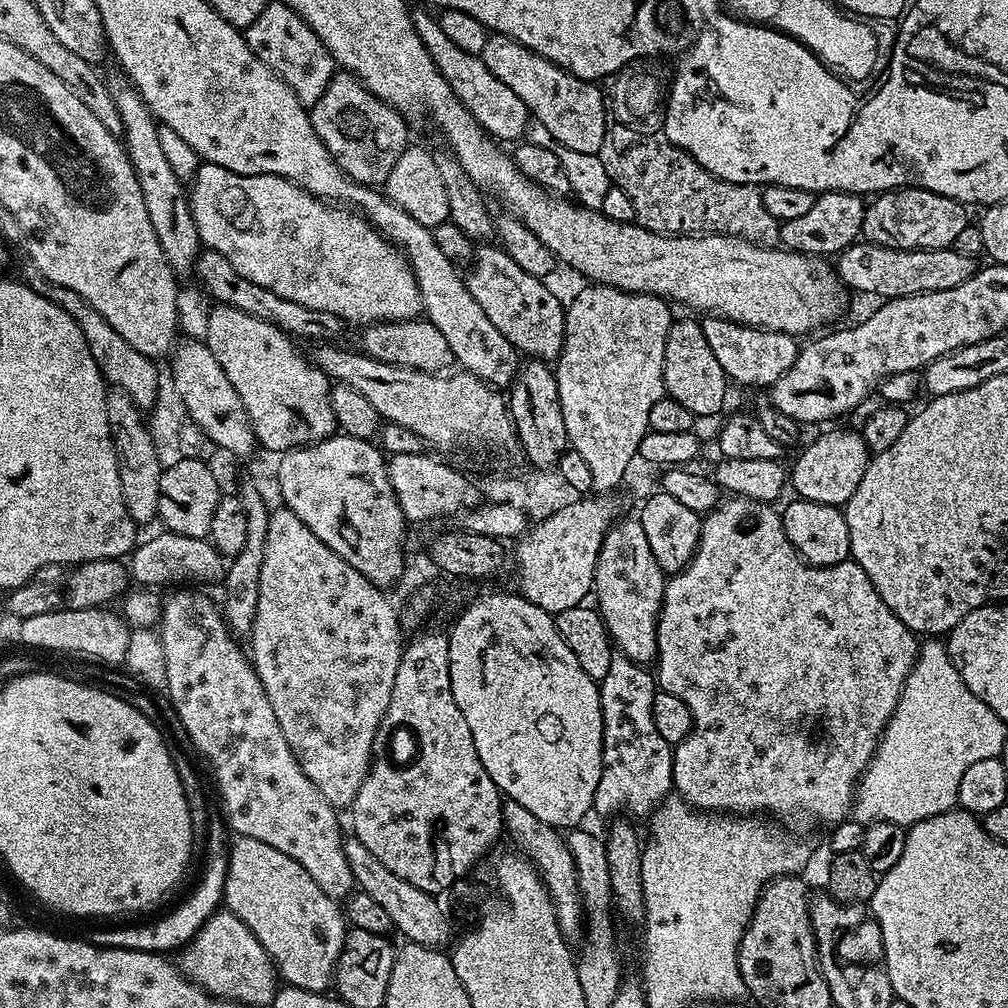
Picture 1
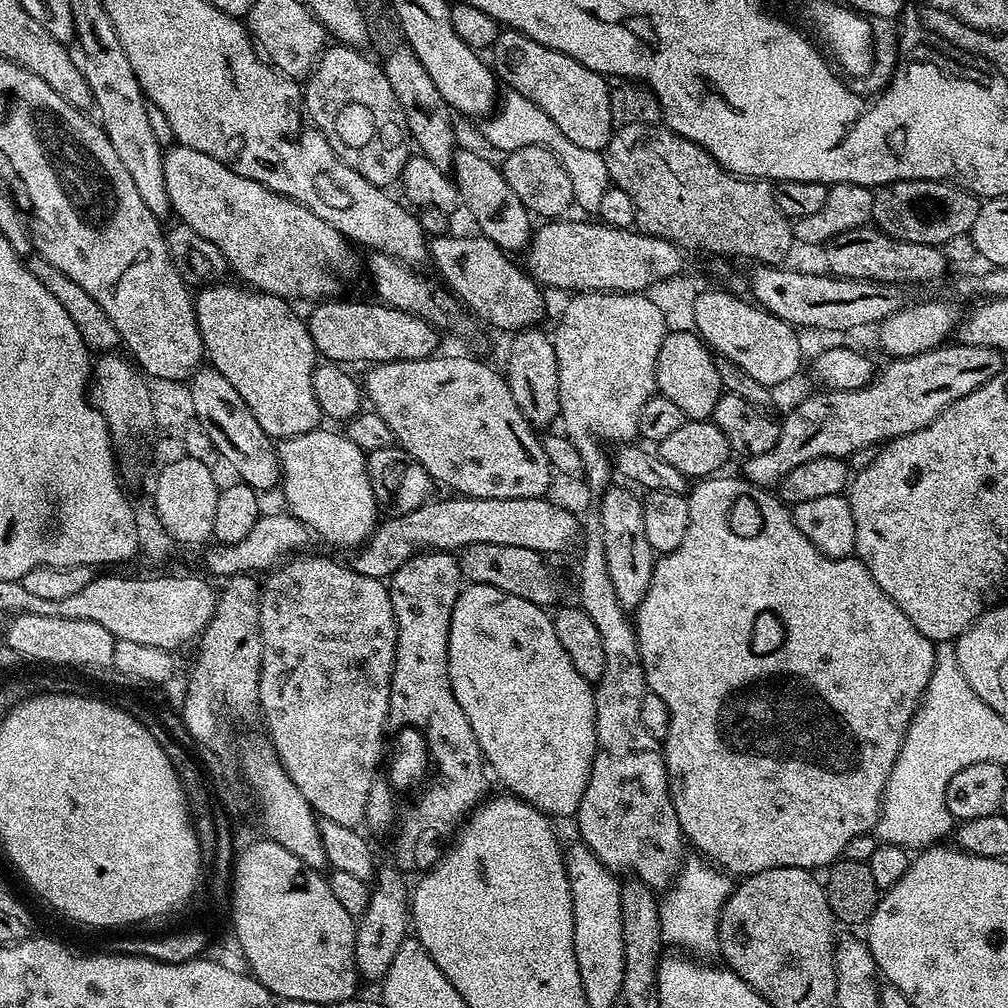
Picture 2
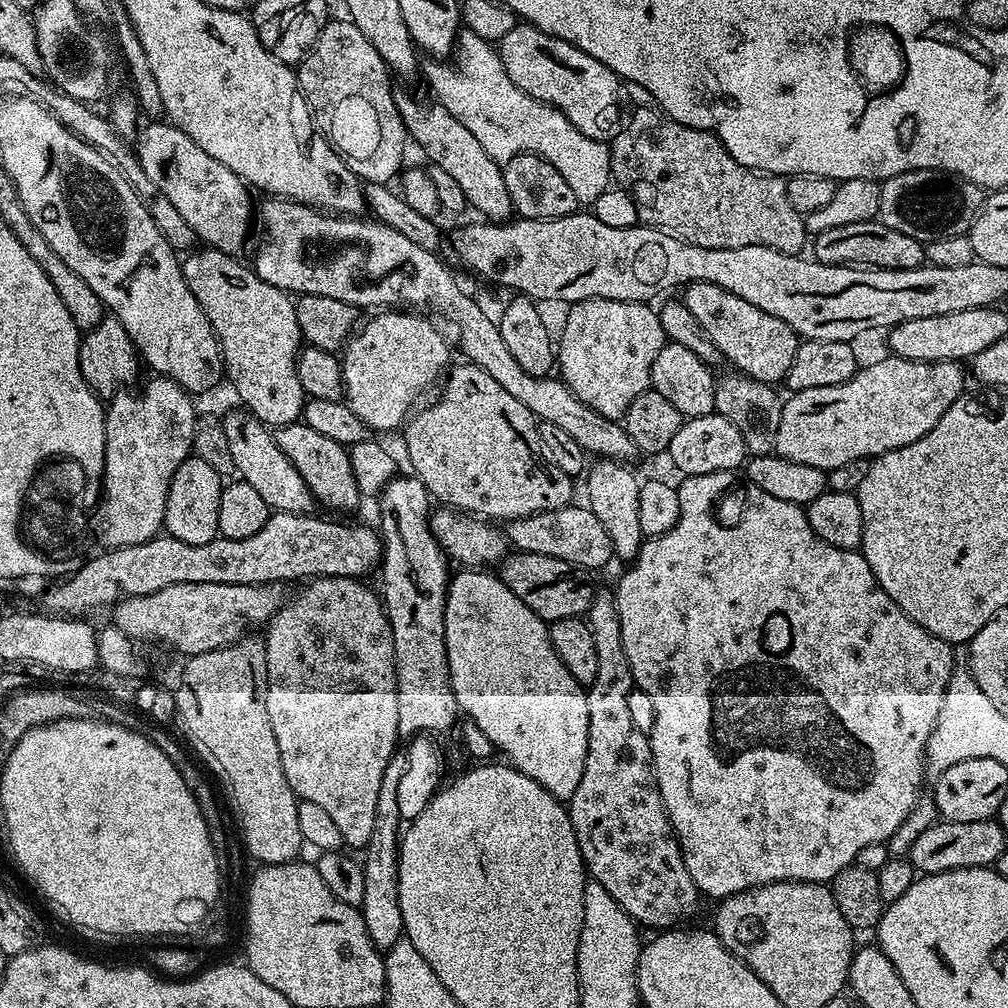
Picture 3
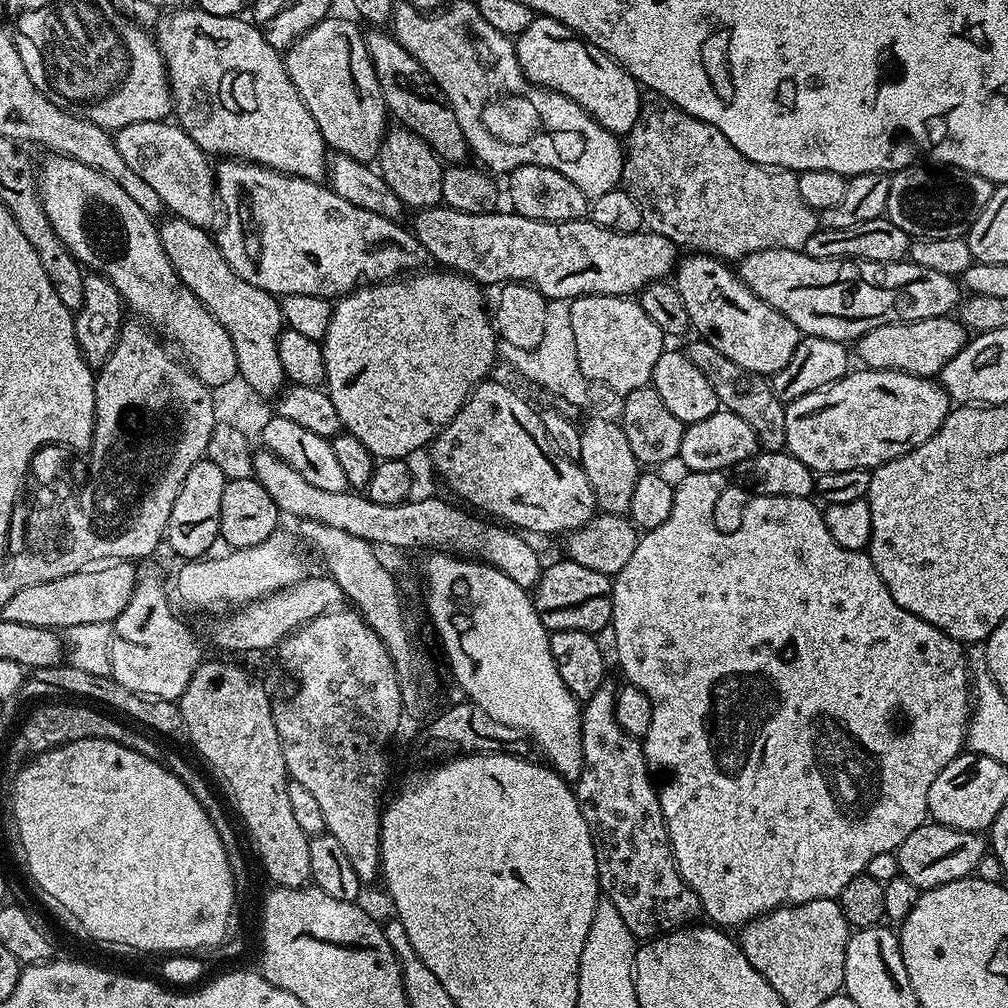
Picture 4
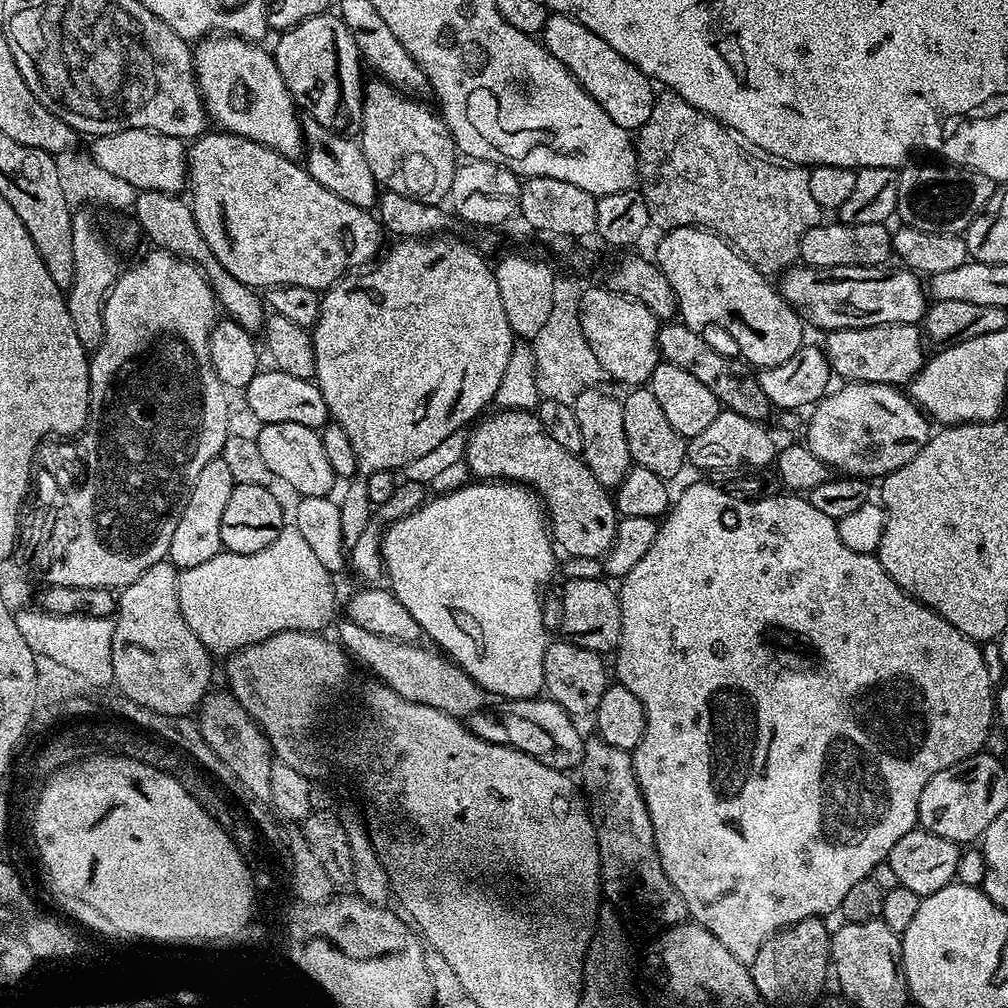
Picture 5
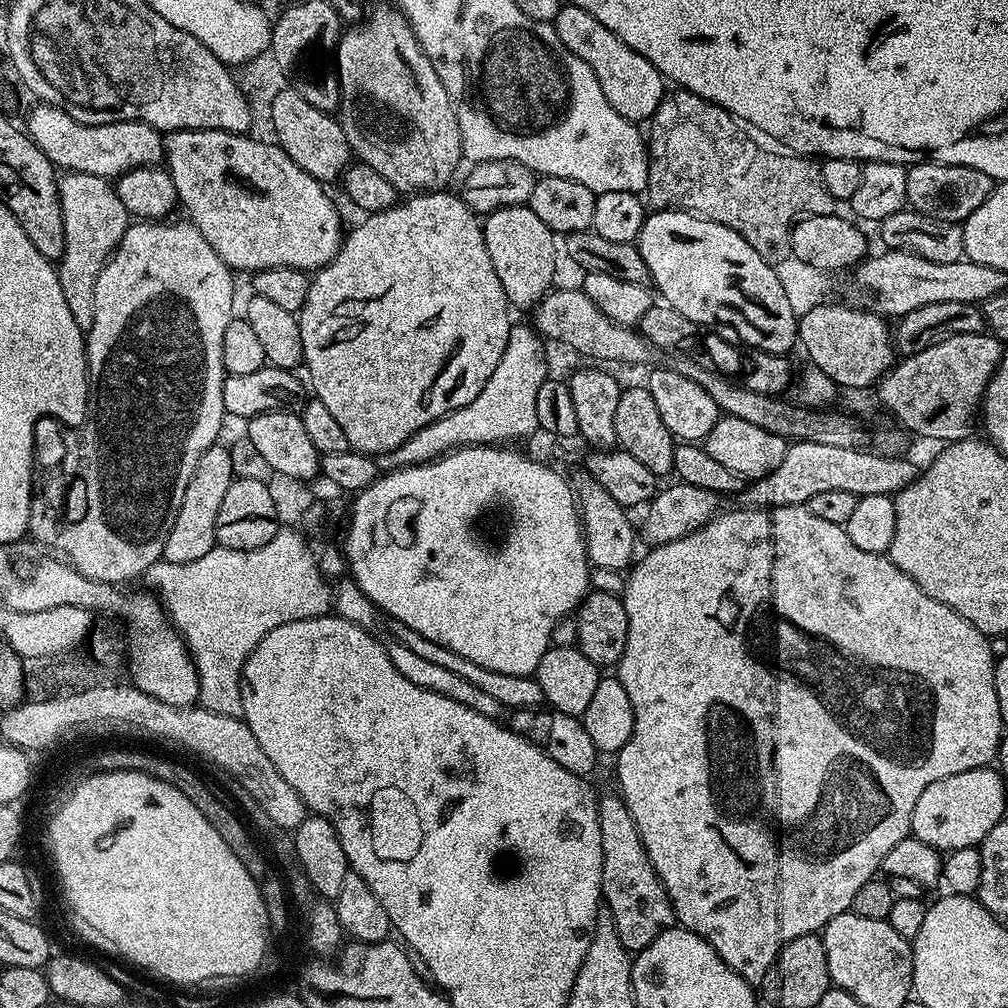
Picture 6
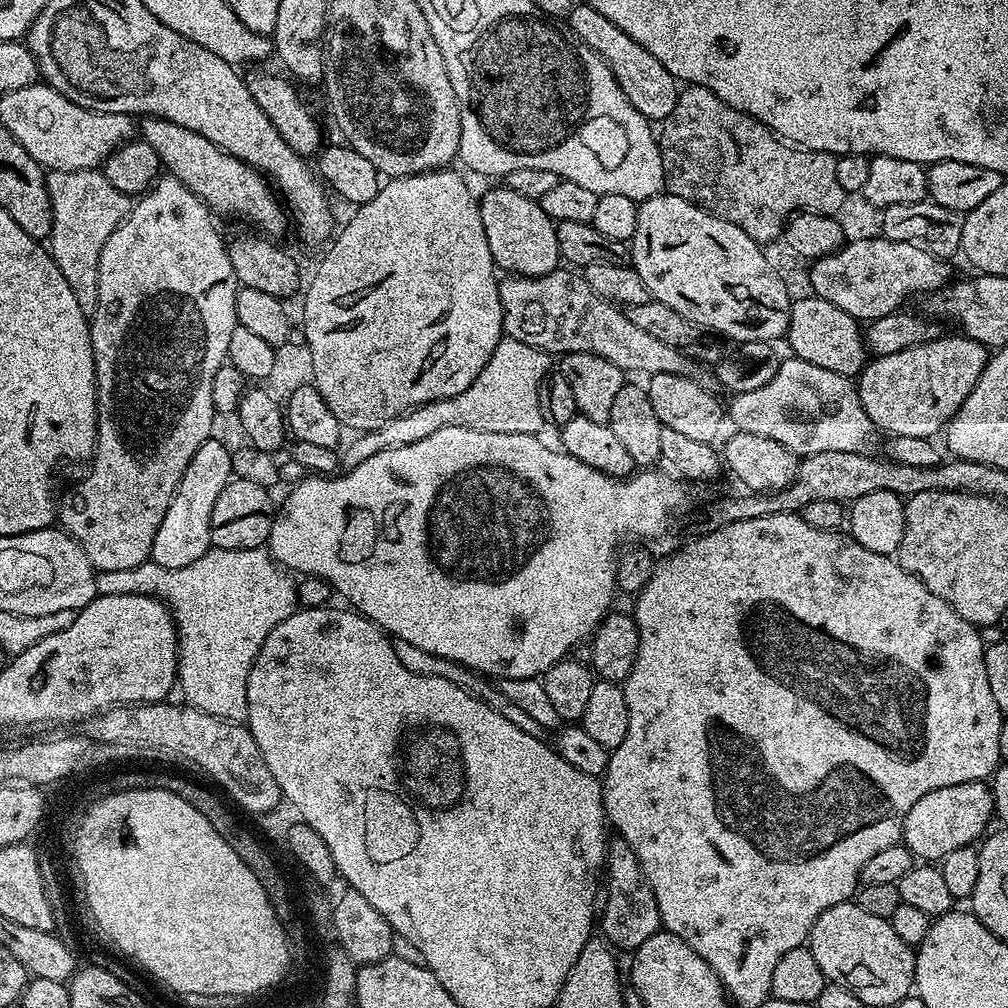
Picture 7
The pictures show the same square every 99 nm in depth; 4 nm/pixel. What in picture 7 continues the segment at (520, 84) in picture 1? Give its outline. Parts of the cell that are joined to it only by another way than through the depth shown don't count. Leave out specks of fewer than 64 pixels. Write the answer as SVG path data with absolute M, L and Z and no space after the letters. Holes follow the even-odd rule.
M582 2L573 7L566 24L583 44L590 46L590 50L594 50L606 61L622 94L630 98L638 114L642 114L650 122L663 122L670 114L670 110L674 110L678 81L670 74L670 70L666 70L666 66L662 66L662 62L658 62L658 58L654 58L654 54L650 54L650 50L638 46L638 42L634 42L630 34L618 30L614 22L610 22L604 15L598 14L598 10Z

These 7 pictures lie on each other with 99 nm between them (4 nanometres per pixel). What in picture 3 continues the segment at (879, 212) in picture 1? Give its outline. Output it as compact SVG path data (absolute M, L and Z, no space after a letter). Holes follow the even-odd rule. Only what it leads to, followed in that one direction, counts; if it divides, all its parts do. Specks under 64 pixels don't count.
M919 168L892 176L880 184L880 193L880 223L921 242L971 233L972 223L986 199L985 189L979 184L938 168Z

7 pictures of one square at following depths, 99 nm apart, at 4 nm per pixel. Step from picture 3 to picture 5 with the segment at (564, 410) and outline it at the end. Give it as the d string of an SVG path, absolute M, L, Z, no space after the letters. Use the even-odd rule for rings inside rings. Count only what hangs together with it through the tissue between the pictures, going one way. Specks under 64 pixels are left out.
M208 130L195 137L187 145L186 155L188 157L188 183L186 188L189 193L192 191L190 203L194 214L194 222L198 222L198 230L202 234L206 246L210 246L214 258L218 258L222 267L230 274L234 274L234 278L245 284L247 288L267 290L277 288L279 284L285 284L286 286L306 286L317 290L327 290L340 277L349 275L353 270L360 270L371 265L381 255L382 247L380 248L380 243L386 239L386 236L382 231L379 219L369 209L359 208L350 202L342 202L342 198L338 198L338 194L330 194L330 190L326 190L326 186L318 186L318 182L314 182L314 178L308 173L303 163L286 158L250 138L236 136L232 132L223 130Z

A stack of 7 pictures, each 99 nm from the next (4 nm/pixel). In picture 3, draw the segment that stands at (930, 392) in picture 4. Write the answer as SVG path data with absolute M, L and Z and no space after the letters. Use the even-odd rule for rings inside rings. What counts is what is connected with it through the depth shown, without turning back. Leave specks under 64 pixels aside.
M885 355L885 360L876 360L869 368L861 367L846 382L842 382L838 386L818 386L814 390L802 390L801 392L791 393L783 401L782 418L778 426L778 438L774 449L775 455L782 459L788 459L790 462L802 463L806 466L812 466L823 470L831 470L836 467L844 466L848 462L854 462L860 457L875 458L886 454L890 450L898 450L902 446L910 446L910 442L918 442L918 438L922 438L922 434L930 434L930 430L934 430L934 426L938 422L938 418L942 418L944 409L951 406L958 397L964 395L966 385L964 385L964 372L959 363L954 360L946 362L914 362L907 360L901 356Z

